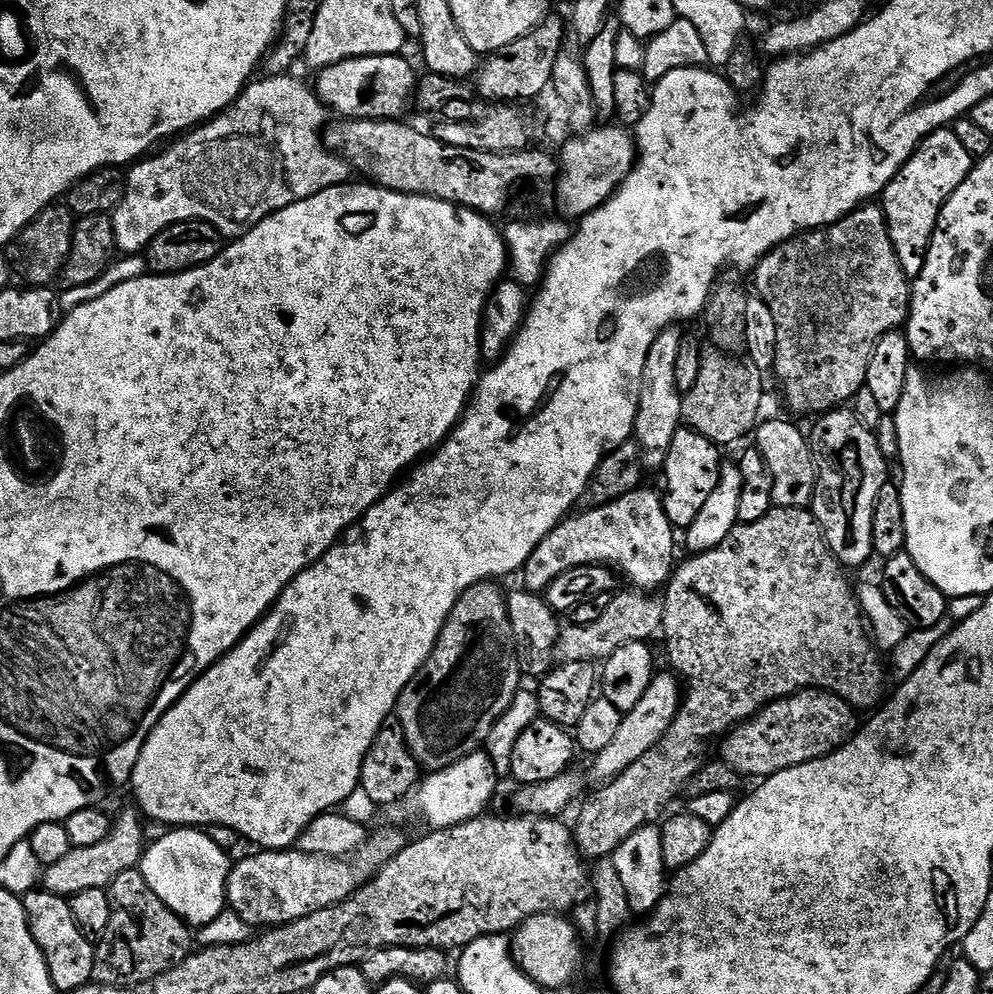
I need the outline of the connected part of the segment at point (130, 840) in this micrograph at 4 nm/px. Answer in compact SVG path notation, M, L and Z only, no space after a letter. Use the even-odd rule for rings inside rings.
M139 811L124 812L115 817L112 835L108 836L98 846L73 848L62 862L54 862L43 869L43 891L70 898L74 894L82 894L82 890L95 888L107 889L123 872L131 872L139 865L141 856L146 851L143 838L145 821Z

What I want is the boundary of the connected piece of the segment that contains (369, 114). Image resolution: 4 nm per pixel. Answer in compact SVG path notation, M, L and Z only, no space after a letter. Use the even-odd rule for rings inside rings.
M404 54L343 60L319 69L315 76L314 91L324 107L349 120L400 120L413 103L418 83L418 75Z

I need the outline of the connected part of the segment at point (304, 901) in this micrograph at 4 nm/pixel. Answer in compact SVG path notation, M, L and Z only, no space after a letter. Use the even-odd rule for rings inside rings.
M384 828L381 832L373 831L368 841L357 852L347 858L338 856L319 856L318 854L306 854L299 850L260 850L257 856L248 856L241 864L233 867L228 876L227 907L242 918L242 922L253 926L283 926L293 924L296 920L306 918L323 908L329 908L340 904L344 900L351 900L369 880L375 877L381 868L385 868L405 846L406 837L400 832L391 832Z

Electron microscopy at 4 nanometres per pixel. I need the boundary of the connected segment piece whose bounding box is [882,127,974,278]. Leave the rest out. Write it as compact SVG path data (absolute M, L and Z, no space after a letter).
M951 127L940 128L931 132L916 147L912 157L884 187L882 207L888 223L890 242L894 242L898 262L902 262L902 270L910 278L922 274L922 266L926 266L926 254L930 250L942 206L970 175L973 163L974 157L966 154L956 131Z

